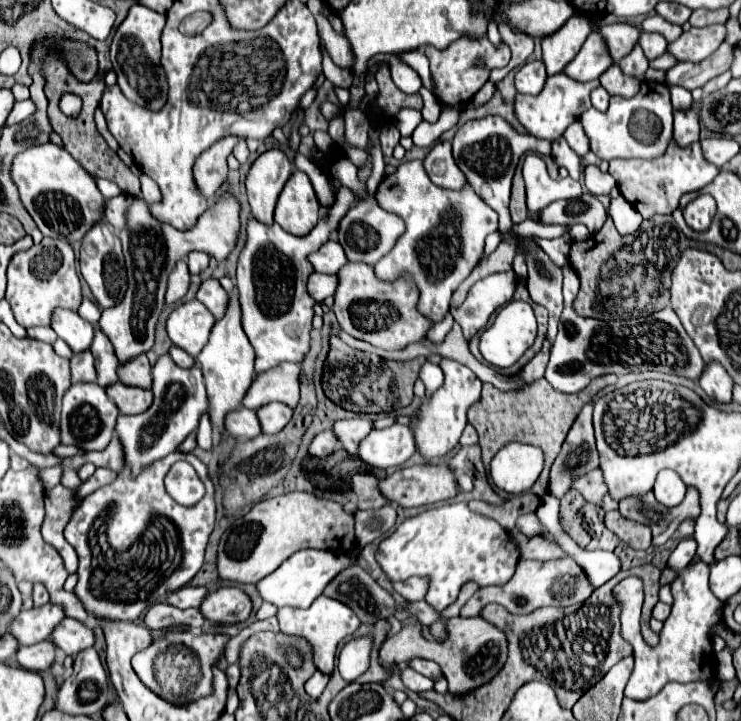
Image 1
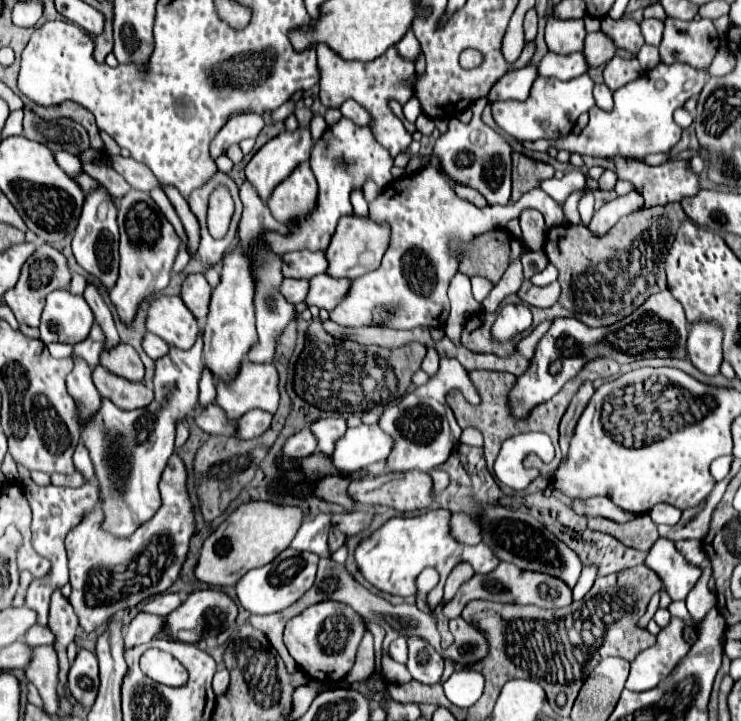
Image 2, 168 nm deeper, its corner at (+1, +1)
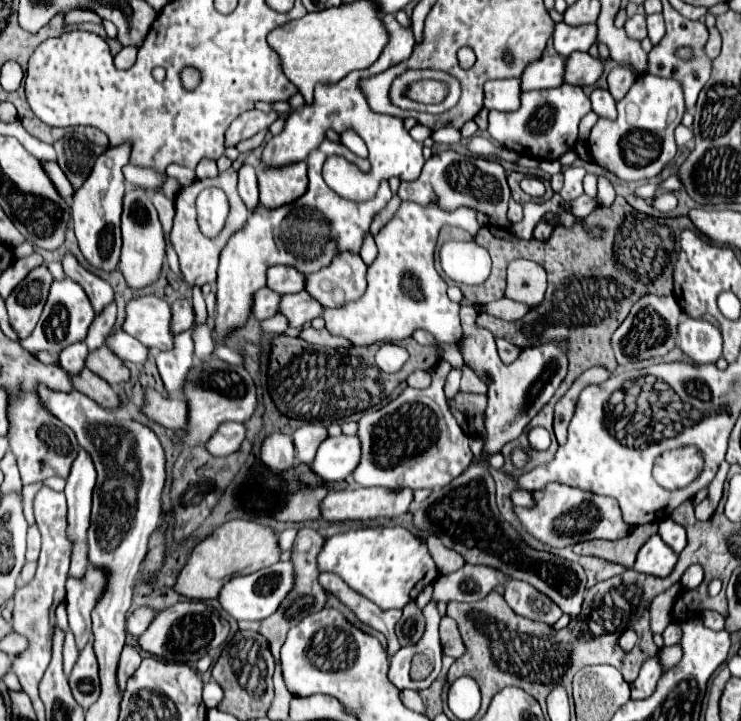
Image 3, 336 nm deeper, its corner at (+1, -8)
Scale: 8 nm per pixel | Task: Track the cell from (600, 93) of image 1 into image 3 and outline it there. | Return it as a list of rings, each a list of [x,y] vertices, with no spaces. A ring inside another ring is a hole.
[[[594,89],[590,95],[590,101],[592,101],[592,111],[598,117],[606,117],[606,119],[616,117],[616,101],[612,99],[608,89]]]

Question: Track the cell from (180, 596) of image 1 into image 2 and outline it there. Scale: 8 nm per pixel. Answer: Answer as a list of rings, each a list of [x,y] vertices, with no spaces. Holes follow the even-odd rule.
[[[164,592],[154,596],[150,602],[146,602],[140,610],[142,612],[150,612],[156,616],[166,616],[168,612],[172,612],[174,608],[178,608],[182,604],[182,594],[172,594],[172,592]]]

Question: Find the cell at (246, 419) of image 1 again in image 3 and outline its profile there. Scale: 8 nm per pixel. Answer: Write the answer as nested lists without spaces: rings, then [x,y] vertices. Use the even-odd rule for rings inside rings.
[[[148,389],[146,391],[146,399],[144,399],[144,407],[142,411],[154,419],[156,423],[168,427],[168,429],[176,429],[182,431],[186,429],[188,423],[188,403],[184,397],[162,397],[156,391]]]

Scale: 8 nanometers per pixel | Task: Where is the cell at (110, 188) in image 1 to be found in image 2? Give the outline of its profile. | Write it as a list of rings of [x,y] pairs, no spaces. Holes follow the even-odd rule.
[[[54,152],[54,158],[58,162],[58,166],[68,172],[68,174],[76,174],[76,172],[82,172],[82,168],[78,166],[80,162],[72,156],[72,154],[66,154],[66,152]]]

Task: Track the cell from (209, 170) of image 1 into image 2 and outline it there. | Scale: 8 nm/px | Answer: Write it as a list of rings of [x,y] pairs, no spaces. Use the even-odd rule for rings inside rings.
[[[238,114],[226,122],[226,126],[216,134],[216,138],[210,144],[212,158],[218,158],[226,152],[228,146],[238,144],[244,138],[256,138],[258,132],[264,128],[264,116],[262,114]]]

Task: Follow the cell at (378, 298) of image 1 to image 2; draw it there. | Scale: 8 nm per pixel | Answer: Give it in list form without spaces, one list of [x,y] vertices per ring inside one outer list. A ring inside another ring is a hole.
[[[318,274],[310,278],[310,294],[306,296],[306,306],[326,308],[330,312],[342,302],[348,288],[350,288],[348,280],[336,280],[326,274]]]

